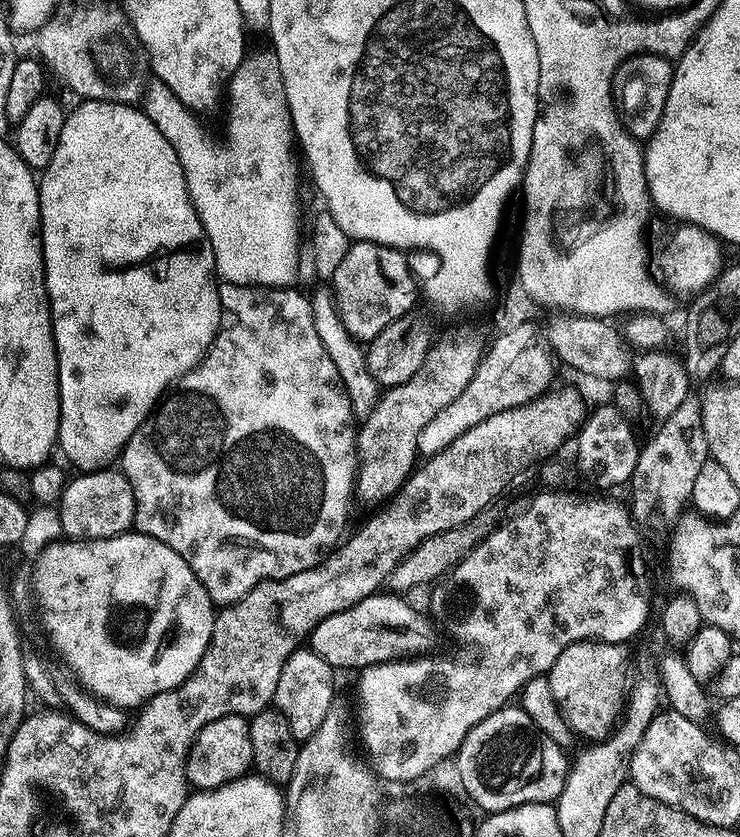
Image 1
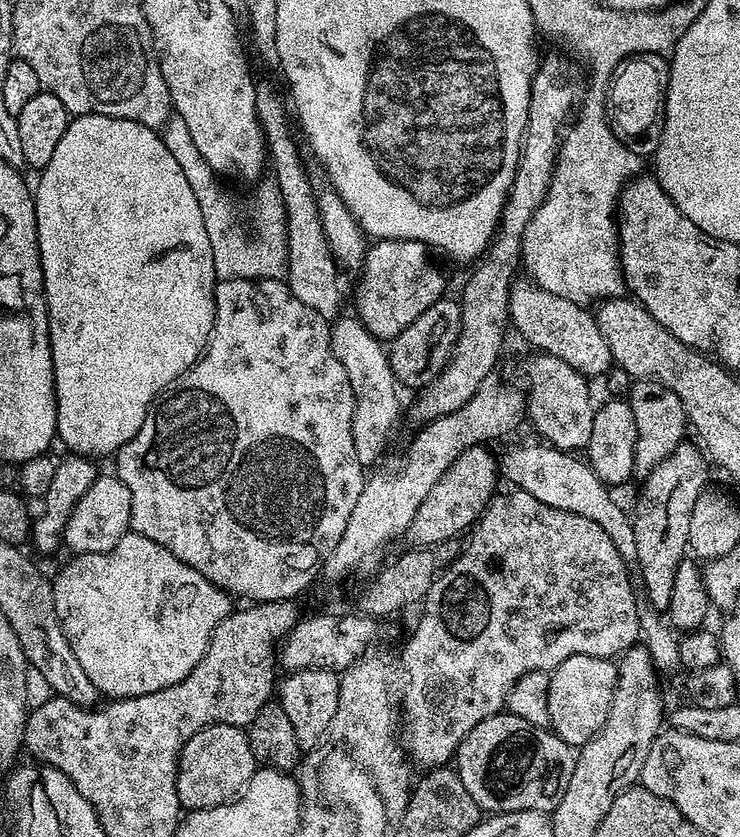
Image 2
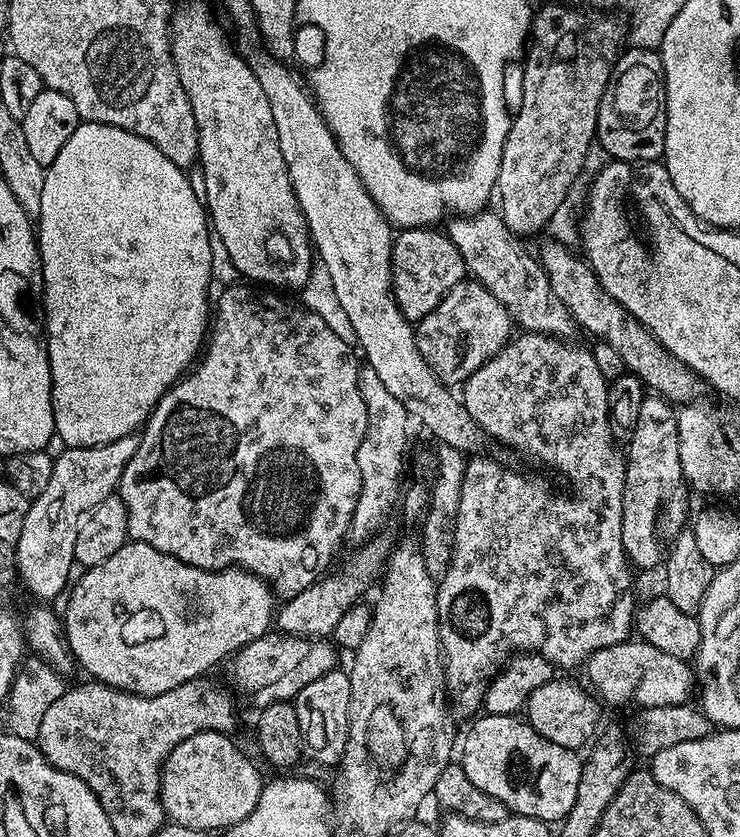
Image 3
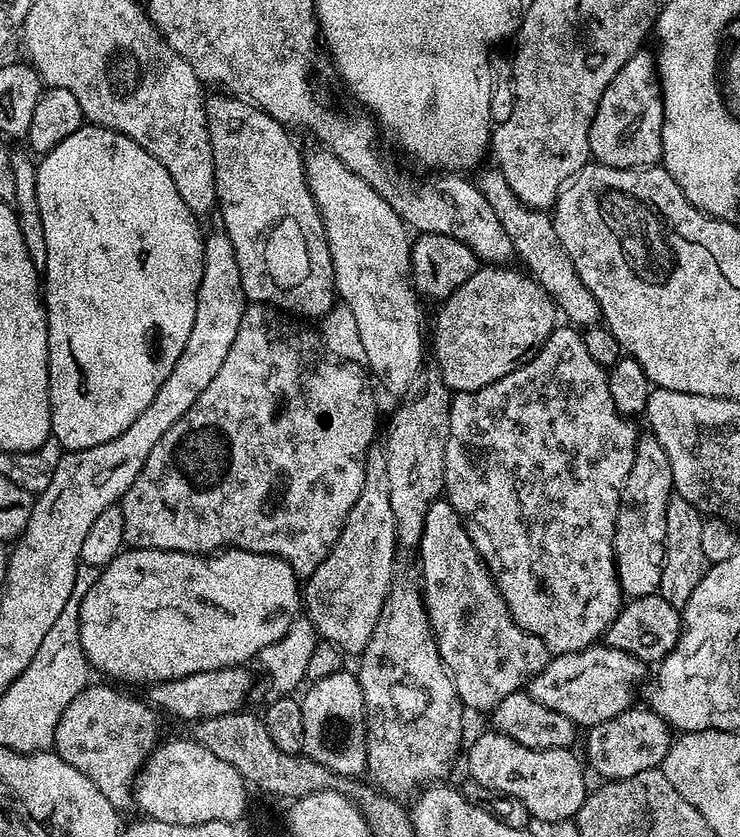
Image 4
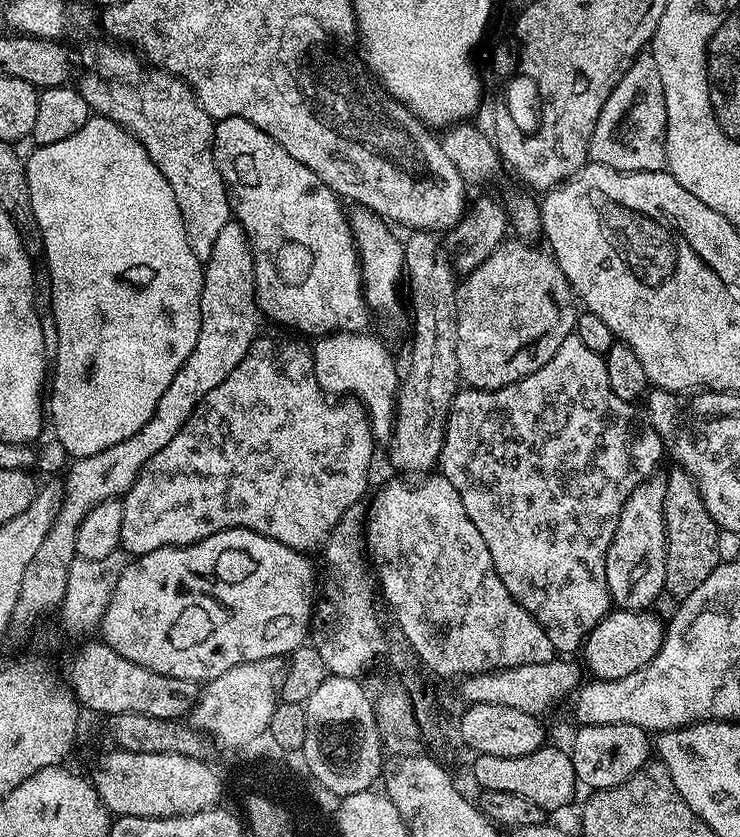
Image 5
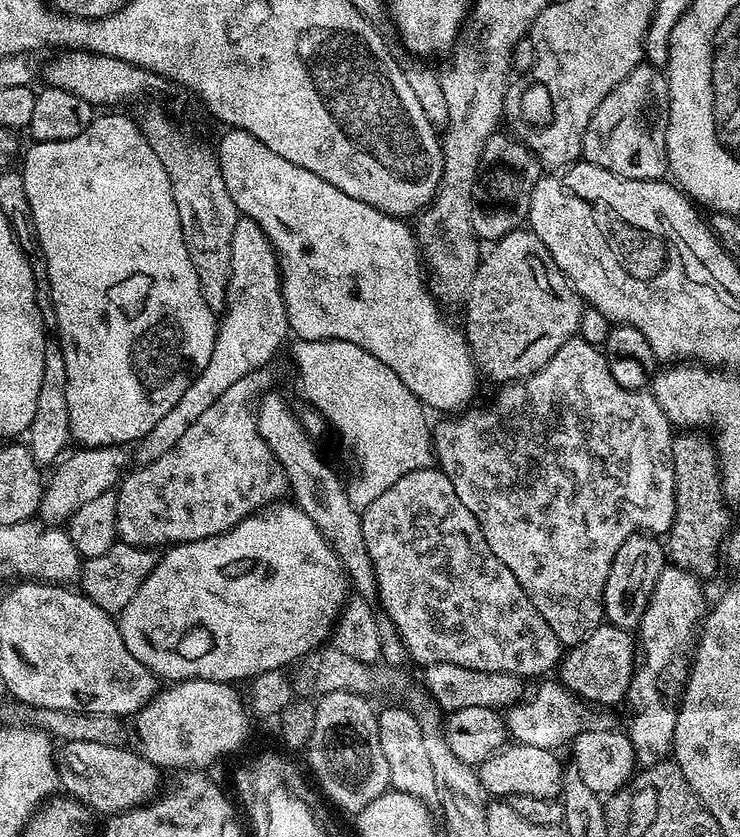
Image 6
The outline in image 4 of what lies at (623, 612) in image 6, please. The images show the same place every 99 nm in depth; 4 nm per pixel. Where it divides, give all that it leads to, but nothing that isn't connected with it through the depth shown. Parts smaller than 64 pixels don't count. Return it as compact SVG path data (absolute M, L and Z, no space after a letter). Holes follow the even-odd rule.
M651 434L641 435L636 441L636 453L634 454L634 466L630 466L624 477L624 482L620 488L620 507L616 513L616 537L614 547L616 548L616 576L620 580L620 590L625 597L635 598L638 596L651 596L659 589L660 579L662 578L662 566L664 565L664 543L666 542L666 506L668 499L674 494L672 486L672 471L670 470L670 458L666 458L666 450L662 442Z

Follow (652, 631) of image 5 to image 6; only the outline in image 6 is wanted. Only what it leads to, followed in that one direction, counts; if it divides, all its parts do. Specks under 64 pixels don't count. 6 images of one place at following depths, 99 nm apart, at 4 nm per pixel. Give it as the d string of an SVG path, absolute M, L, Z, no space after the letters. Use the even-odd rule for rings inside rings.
M601 622L585 640L571 645L563 653L558 665L558 679L589 705L616 704L619 700L621 703L627 697L632 670L637 663L638 644L633 633L627 628Z

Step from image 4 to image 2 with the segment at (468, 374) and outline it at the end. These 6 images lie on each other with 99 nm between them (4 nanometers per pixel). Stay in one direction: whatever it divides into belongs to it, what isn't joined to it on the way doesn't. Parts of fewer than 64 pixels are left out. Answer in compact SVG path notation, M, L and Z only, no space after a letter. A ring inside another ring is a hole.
M442 298L426 310L426 314L418 314L402 334L390 341L387 349L388 364L401 385L417 384L423 386L435 380L436 376L452 359L456 341L460 339L462 325L460 323L460 306L455 299Z

